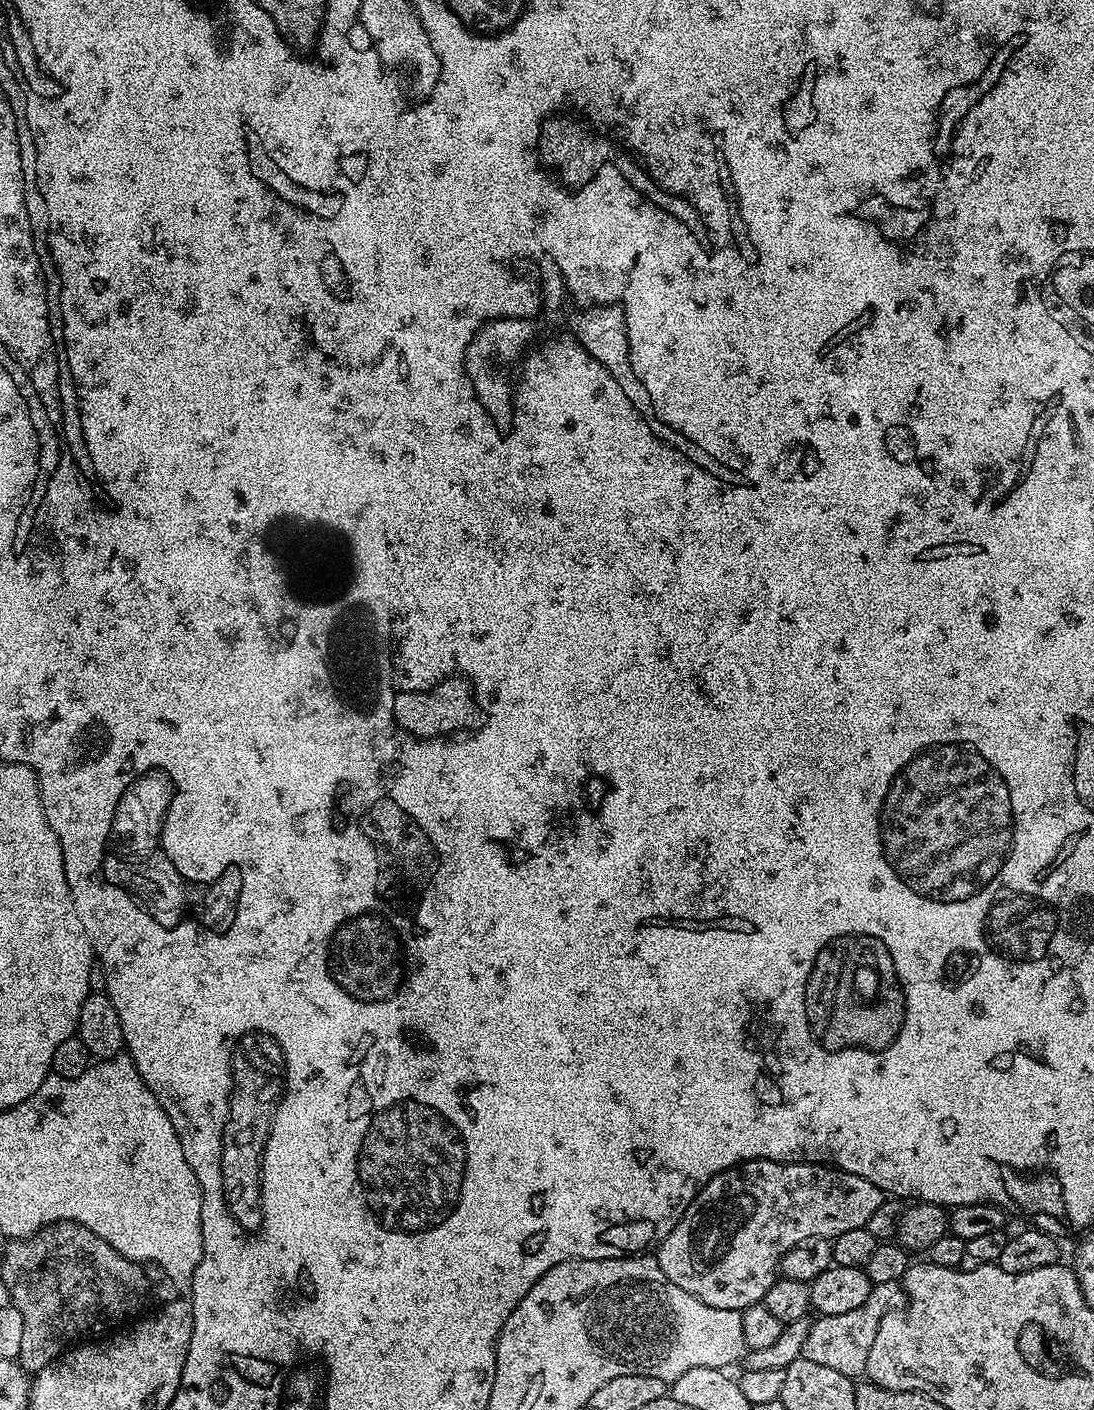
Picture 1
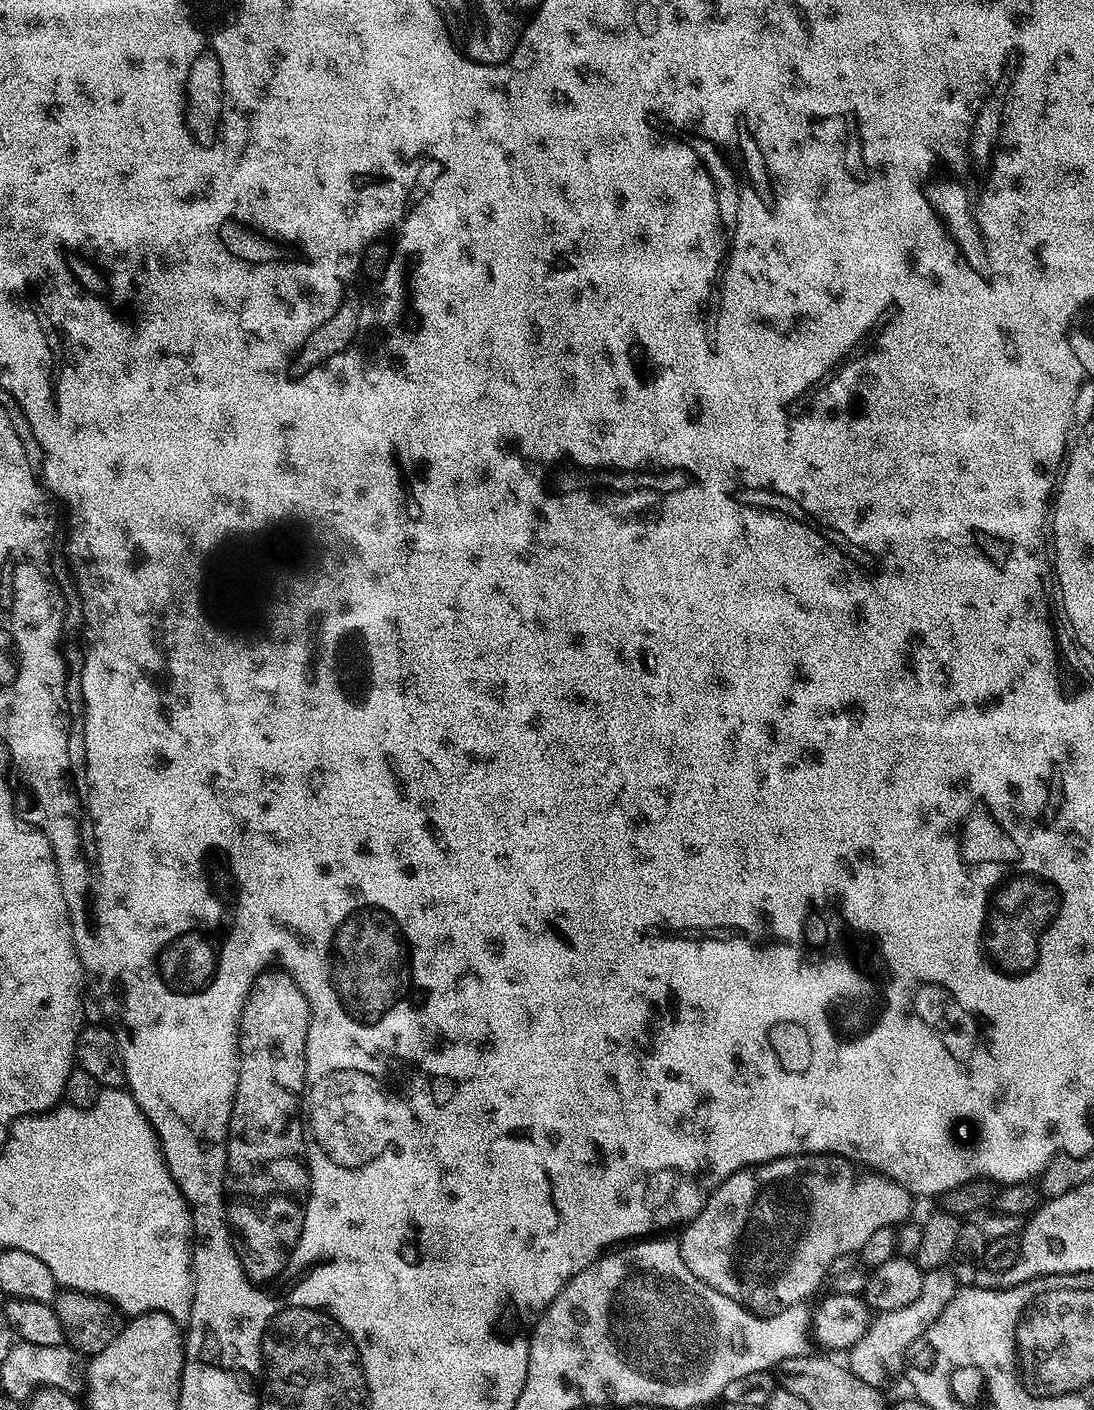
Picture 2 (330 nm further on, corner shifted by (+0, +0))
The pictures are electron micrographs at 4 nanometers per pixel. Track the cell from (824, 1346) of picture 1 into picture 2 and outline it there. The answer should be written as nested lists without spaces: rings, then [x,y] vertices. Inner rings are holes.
[[[948,1266],[927,1269],[922,1282],[922,1294],[918,1294],[915,1302],[910,1302],[910,1306],[902,1306],[902,1310],[881,1312],[873,1319],[866,1334],[862,1334],[862,1338],[858,1338],[856,1345],[847,1353],[847,1367],[852,1369],[859,1380],[880,1390],[883,1384],[890,1383],[899,1372],[901,1375],[905,1371],[908,1351],[914,1342],[930,1326],[934,1326],[934,1322],[956,1296],[958,1283],[950,1269]]]

